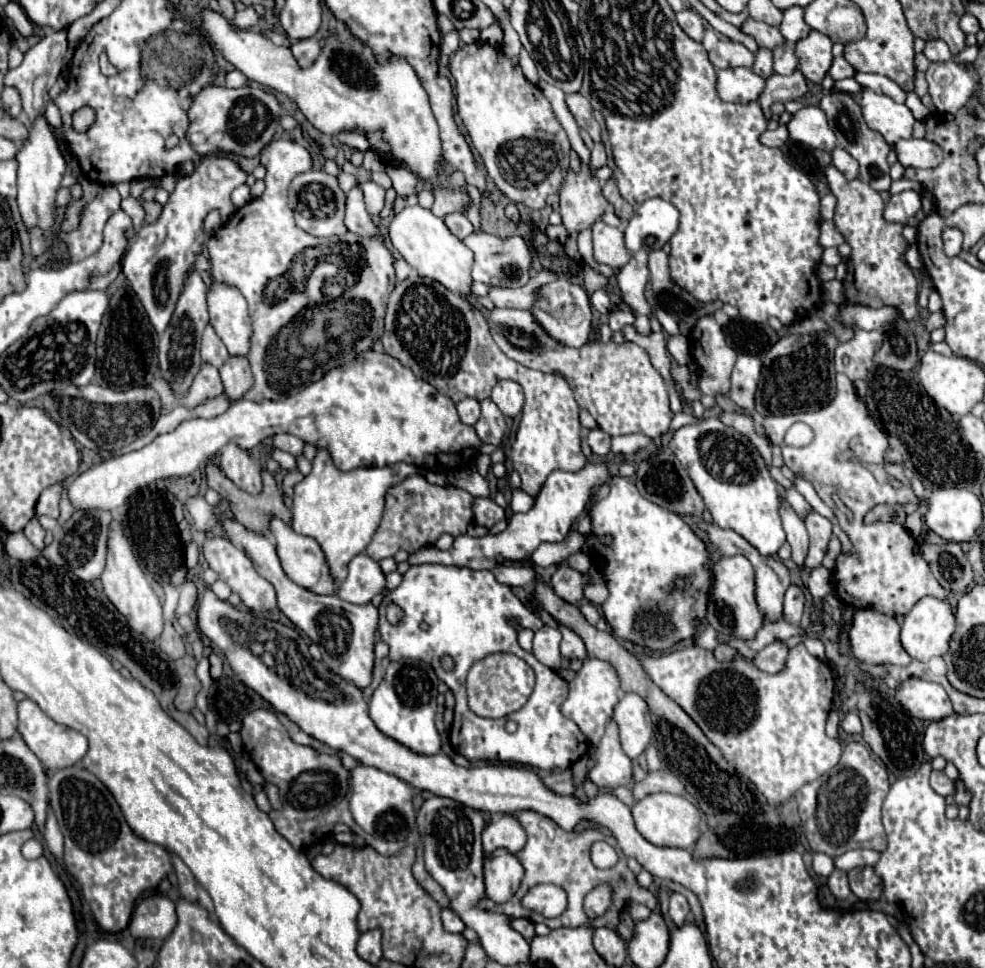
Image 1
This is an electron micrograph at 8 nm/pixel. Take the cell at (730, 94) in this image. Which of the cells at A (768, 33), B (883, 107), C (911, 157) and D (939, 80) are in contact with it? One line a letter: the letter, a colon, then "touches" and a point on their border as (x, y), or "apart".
A: apart
B: apart
C: apart
D: apart

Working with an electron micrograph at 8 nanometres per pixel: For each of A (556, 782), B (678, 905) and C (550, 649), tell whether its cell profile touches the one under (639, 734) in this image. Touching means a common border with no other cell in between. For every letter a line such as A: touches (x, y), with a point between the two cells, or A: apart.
A: apart
B: apart
C: apart

